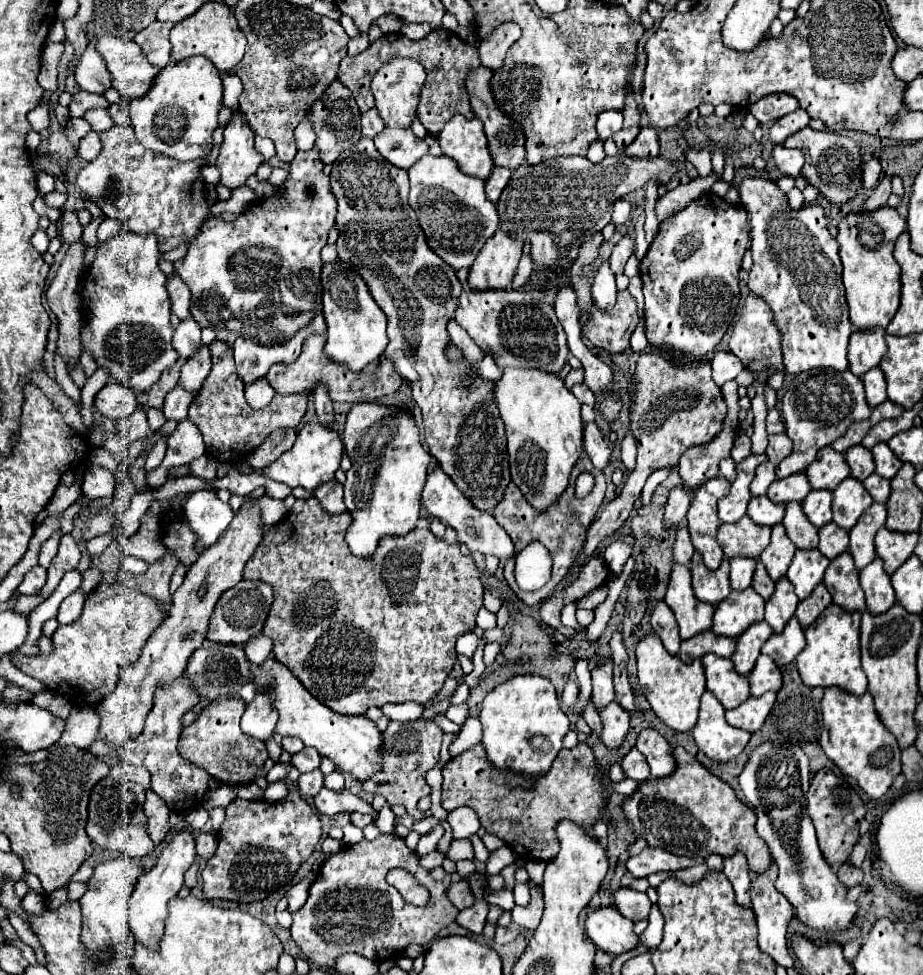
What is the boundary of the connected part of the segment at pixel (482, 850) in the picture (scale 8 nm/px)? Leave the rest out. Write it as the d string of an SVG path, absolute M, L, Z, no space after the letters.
M477 834L472 835L472 837L469 837L468 839L472 843L472 846L474 847L475 857L479 861L486 863L487 855L490 855L490 854L488 853L488 850L484 846L484 843L482 842L482 840L479 838Z

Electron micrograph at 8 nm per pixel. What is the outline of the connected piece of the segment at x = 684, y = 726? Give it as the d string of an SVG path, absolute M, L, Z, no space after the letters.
M656 633L646 635L636 647L638 659L638 681L644 697L648 699L652 711L674 731L690 731L698 721L698 705L700 697L706 691L704 667L702 661L694 661L692 665L682 663L678 657L672 657Z

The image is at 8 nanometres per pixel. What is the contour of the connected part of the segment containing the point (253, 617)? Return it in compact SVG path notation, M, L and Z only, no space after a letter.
M242 579L236 587L224 591L224 595L220 595L220 599L214 607L214 613L210 615L208 639L214 643L244 645L250 637L262 633L262 627L264 627L264 621L266 621L272 601L274 601L274 591L268 583Z

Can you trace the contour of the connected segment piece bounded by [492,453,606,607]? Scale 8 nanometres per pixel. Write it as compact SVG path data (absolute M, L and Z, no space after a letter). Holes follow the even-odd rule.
M586 453L580 457L578 465L574 467L574 471L572 471L572 475L570 475L570 485L568 485L568 489L562 493L562 497L560 497L546 513L538 513L532 505L528 505L528 501L524 499L524 495L520 493L520 489L518 489L514 483L508 485L508 489L506 489L506 493L504 493L504 499L496 505L496 509L494 509L494 513L492 513L492 515L496 517L496 521L498 521L498 525L502 525L502 529L510 535L510 539L512 539L516 551L522 551L530 541L536 539L536 541L540 541L540 543L550 551L552 561L554 561L550 581L548 581L542 589L532 591L532 593L518 589L518 585L516 585L516 581L514 581L514 559L508 559L508 561L506 561L506 565L504 565L506 583L508 583L510 589L516 593L516 597L518 597L520 601L524 601L528 607L542 603L542 601L554 591L554 587L568 575L570 563L578 557L578 553L580 553L580 549L582 549L582 545L584 545L586 529L590 527L590 523L594 521L594 517L596 517L596 513L598 513L598 509L600 509L600 505L602 505L604 491L606 491L604 475L602 475L600 469L596 469L596 467L590 463L590 457L588 457ZM582 471L590 471L590 473L594 475L594 489L592 489L584 499L578 499L576 493L574 493L574 485L576 485L576 477L578 477Z

